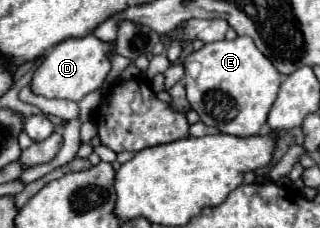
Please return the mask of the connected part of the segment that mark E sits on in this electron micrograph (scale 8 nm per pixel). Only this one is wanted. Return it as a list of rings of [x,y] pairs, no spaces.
[[[250,37],[234,41],[216,41],[194,51],[184,61],[184,85],[192,109],[204,125],[212,125],[222,133],[236,137],[252,137],[260,133],[268,111],[278,95],[282,75],[266,59]]]

